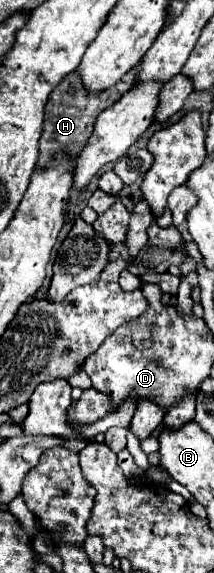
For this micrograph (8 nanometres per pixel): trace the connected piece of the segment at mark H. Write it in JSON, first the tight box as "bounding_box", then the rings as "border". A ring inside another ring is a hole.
{"bounding_box":[37,65,141,167],"border":[[[135,65],[129,75],[125,75],[117,85],[113,85],[113,89],[105,89],[105,93],[89,93],[77,71],[63,77],[47,101],[43,135],[39,139],[39,163],[37,165],[39,167],[49,165],[53,161],[53,155],[59,151],[67,151],[77,157],[93,133],[93,125],[97,121],[97,115],[101,111],[105,111],[107,107],[111,107],[115,101],[119,101],[119,97],[131,89],[131,85],[135,83],[135,77],[137,77],[137,69],[141,69],[141,67]]]}

